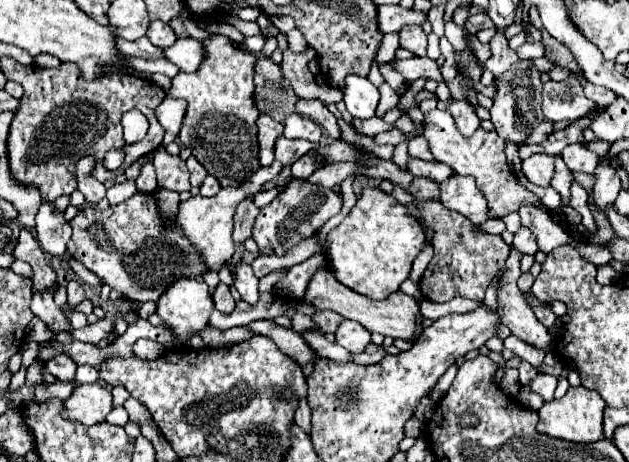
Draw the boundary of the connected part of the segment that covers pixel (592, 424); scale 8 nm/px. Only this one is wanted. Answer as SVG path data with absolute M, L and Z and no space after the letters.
M569 388L569 392L553 402L545 402L541 406L539 414L539 424L537 424L537 432L547 434L551 438L559 438L559 440L569 440L569 442L577 442L577 444L589 444L589 442L597 442L603 440L603 410L605 410L605 400L601 398L601 394L597 394L595 390L589 388Z

